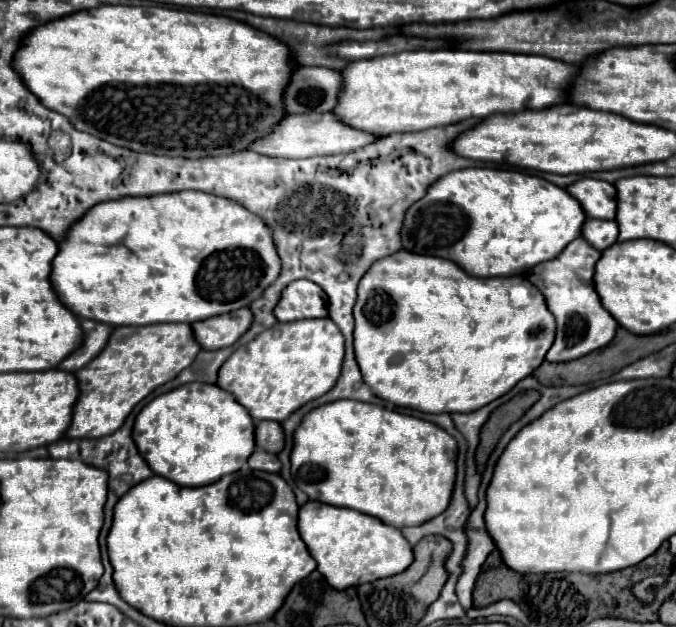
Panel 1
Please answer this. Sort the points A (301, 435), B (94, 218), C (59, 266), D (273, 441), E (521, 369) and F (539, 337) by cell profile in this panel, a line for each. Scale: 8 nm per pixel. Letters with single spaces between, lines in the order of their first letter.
A
B C
D
E F

